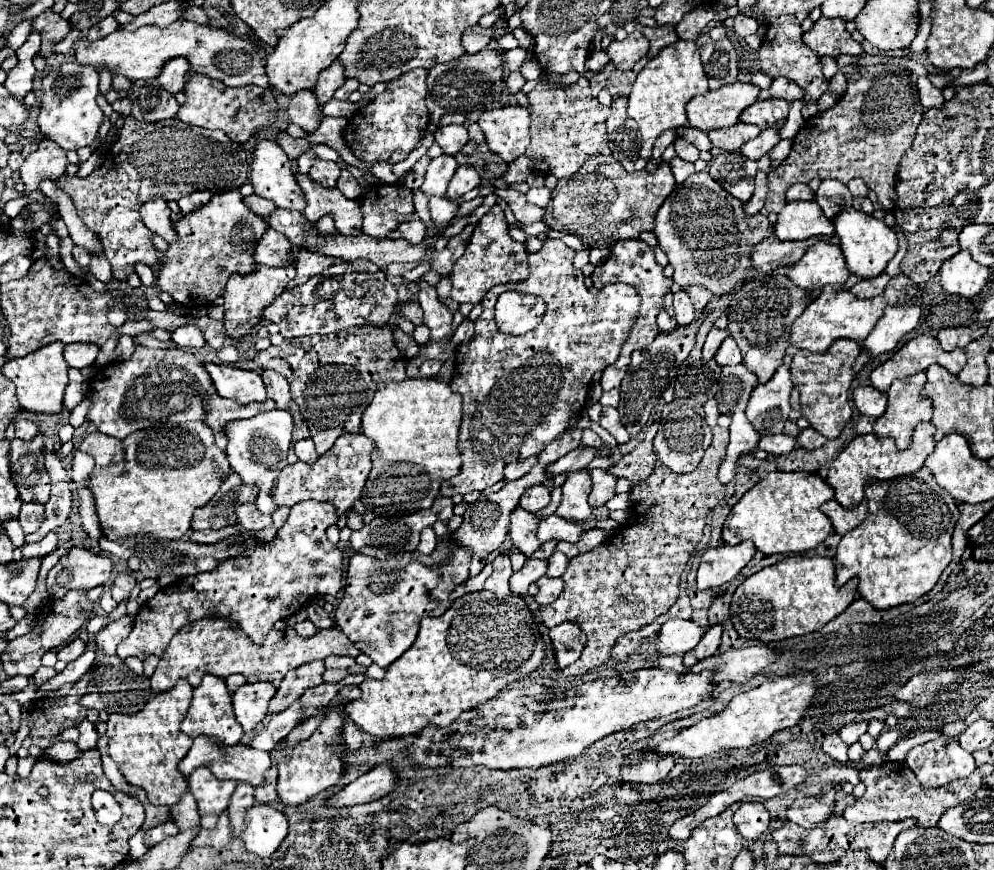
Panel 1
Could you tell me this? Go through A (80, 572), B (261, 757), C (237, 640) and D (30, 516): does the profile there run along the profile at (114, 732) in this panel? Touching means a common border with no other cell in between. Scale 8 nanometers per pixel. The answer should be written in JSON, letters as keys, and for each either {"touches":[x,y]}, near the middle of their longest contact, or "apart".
{"A":"apart","B":{"touches":[182,758]},"C":{"touches":[175,684]},"D":"apart"}

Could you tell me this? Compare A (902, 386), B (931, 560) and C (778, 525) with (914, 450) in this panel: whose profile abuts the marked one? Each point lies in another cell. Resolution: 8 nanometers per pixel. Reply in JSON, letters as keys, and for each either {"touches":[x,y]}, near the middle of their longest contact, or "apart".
{"A":{"touches":[894,439]},"B":{"touches":[889,478]},"C":{"touches":[831,487]}}

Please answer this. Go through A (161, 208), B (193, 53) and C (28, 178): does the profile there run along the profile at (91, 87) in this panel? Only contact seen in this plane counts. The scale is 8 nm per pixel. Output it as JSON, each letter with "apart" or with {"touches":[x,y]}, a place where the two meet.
{"A":"apart","B":{"touches":[85,64]},"C":{"touches":[55,142]}}

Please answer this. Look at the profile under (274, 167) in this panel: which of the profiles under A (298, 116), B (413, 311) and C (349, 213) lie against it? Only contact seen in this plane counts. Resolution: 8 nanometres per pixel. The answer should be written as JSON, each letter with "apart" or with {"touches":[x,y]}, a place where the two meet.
{"A":"apart","B":"apart","C":{"touches":[298,185]}}

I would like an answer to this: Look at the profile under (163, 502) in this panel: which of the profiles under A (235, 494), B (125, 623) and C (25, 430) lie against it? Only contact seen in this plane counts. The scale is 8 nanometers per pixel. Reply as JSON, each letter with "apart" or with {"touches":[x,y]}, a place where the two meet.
{"A":{"touches":[209,500]},"B":"apart","C":"apart"}

